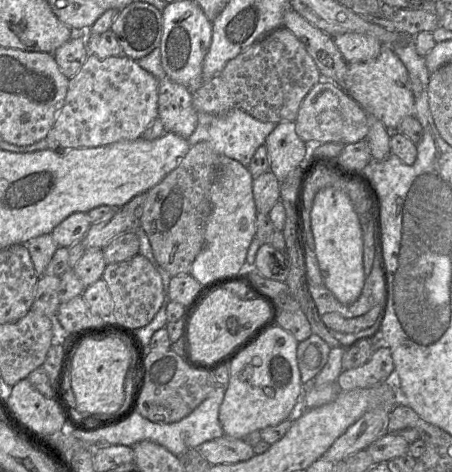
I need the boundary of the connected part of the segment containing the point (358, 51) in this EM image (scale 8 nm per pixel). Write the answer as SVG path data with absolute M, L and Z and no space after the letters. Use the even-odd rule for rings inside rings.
M359 33L340 34L333 40L348 64L374 60L382 47L375 37Z

